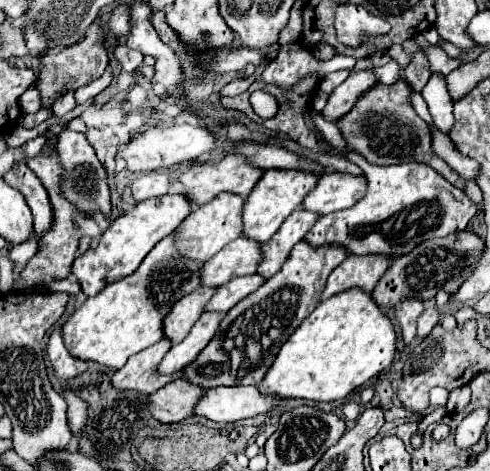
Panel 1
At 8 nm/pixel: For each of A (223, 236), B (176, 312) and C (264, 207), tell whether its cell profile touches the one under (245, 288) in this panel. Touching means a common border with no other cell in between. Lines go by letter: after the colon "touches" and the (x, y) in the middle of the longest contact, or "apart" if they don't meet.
A: apart
B: touches (208, 300)
C: apart

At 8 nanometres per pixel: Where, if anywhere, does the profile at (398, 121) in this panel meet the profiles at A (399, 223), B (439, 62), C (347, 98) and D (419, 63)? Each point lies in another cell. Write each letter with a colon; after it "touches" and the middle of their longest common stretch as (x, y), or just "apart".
A: touches (392, 164)
B: apart
C: touches (356, 102)
D: touches (407, 81)

